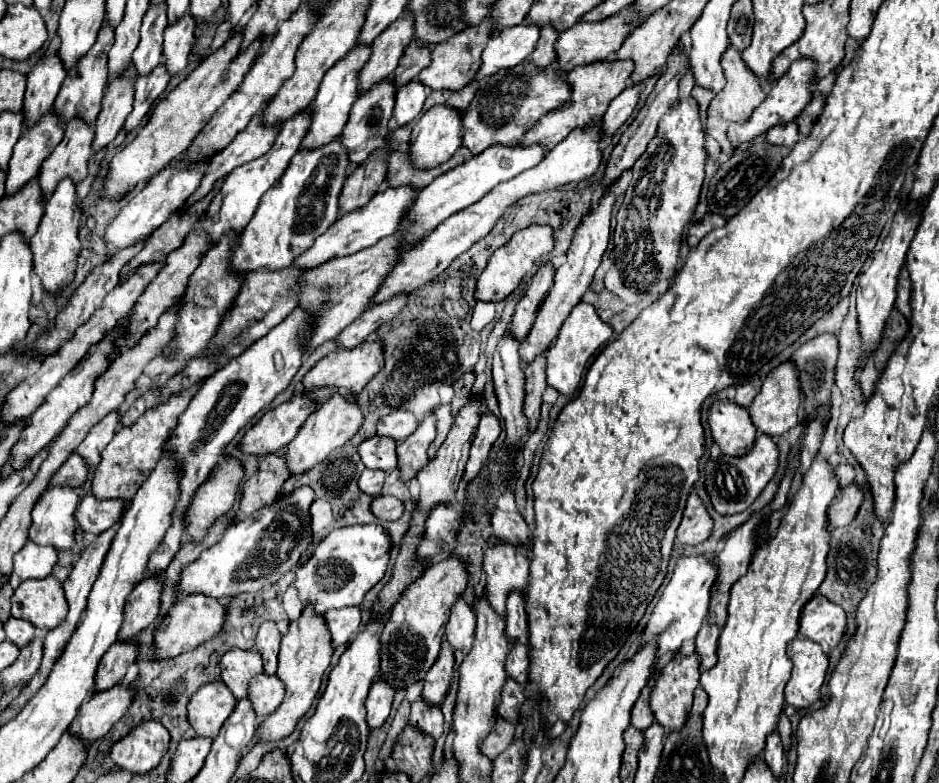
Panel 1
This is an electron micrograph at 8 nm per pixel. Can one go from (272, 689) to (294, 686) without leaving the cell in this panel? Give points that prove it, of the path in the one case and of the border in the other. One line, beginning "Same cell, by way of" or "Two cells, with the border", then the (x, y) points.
Two cells, with the border (258, 723), (272, 716), (273, 712), (277, 711), (277, 708), (280, 707), (281, 702), (284, 700), (285, 685), (276, 675)

